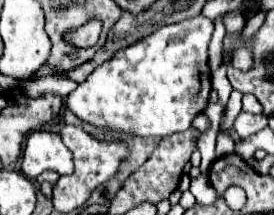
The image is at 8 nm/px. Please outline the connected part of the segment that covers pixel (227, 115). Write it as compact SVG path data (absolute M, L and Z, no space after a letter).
M234 90L232 96L230 96L230 100L228 100L228 104L226 104L226 112L224 112L224 122L222 122L222 126L224 126L224 128L232 128L234 118L236 118L240 112L242 112L242 93Z

